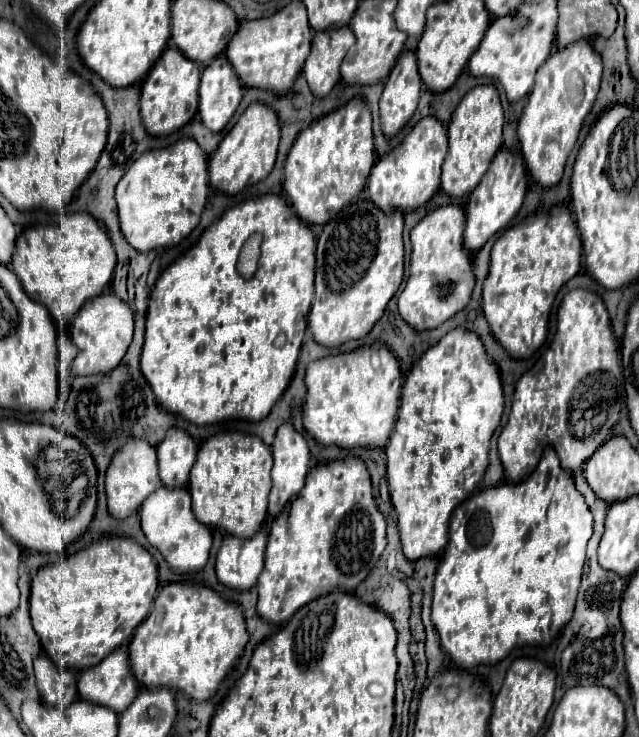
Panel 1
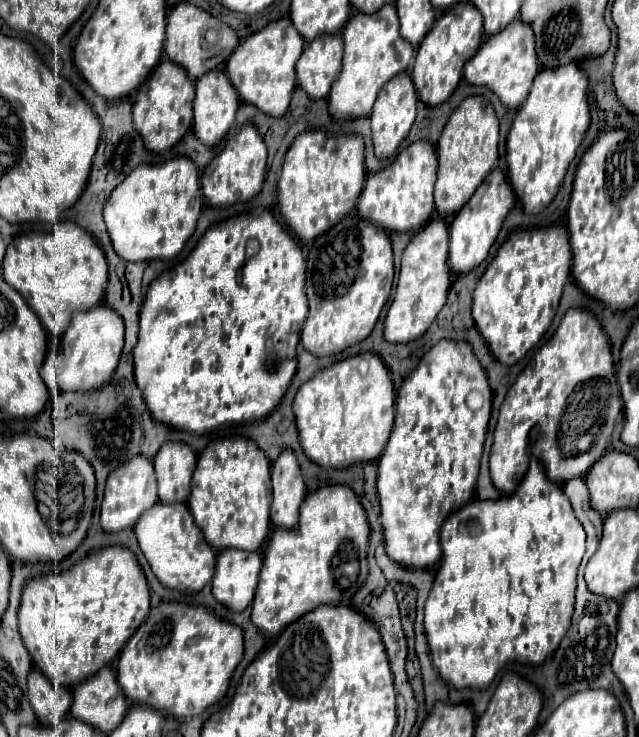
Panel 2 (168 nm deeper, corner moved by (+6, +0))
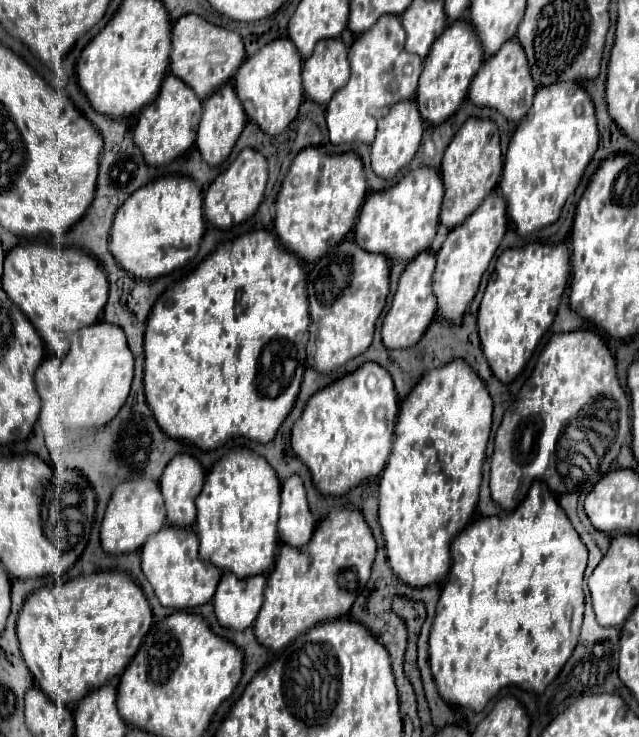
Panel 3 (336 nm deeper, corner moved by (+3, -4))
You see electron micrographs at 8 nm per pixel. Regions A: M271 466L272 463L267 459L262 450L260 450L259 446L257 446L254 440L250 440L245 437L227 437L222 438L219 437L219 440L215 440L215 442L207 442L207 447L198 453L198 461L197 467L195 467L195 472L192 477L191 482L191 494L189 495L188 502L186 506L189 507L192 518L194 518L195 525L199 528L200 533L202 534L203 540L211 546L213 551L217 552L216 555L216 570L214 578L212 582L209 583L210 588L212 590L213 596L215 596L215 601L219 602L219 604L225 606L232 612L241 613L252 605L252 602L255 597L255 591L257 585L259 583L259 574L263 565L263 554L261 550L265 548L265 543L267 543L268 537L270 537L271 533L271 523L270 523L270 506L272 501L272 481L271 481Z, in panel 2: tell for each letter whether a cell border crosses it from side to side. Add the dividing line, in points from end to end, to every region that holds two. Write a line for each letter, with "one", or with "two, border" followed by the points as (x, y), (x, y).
A: two, border (260, 551), (246, 551), (240, 548), (228, 547), (217, 552)

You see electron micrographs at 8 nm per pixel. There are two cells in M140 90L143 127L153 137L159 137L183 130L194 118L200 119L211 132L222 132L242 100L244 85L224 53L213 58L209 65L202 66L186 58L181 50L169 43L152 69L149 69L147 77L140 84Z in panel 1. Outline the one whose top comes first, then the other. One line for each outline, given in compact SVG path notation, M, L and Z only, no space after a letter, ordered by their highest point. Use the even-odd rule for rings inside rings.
M169 43L152 69L149 69L147 77L140 84L140 115L143 127L153 137L168 136L174 131L183 130L188 122L197 118L202 67Z
M222 53L202 67L198 90L198 115L211 132L222 132L244 94L244 85Z

